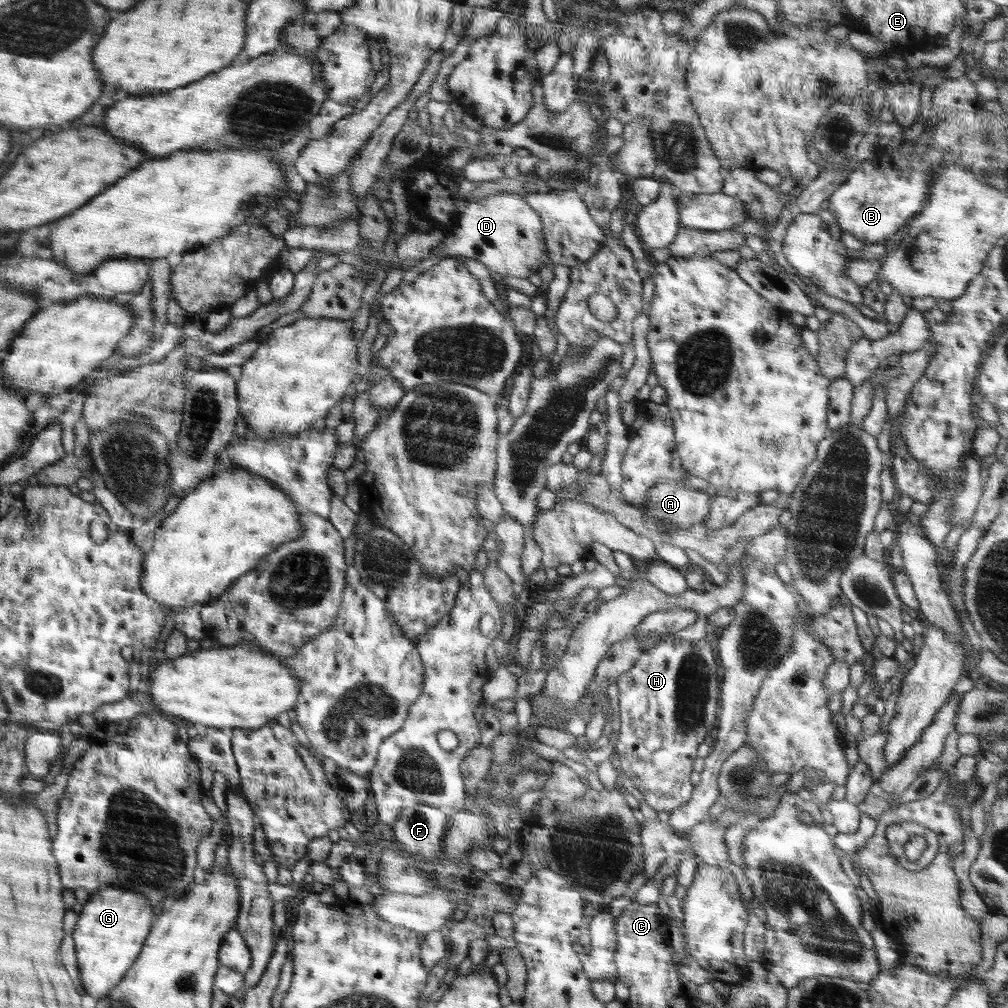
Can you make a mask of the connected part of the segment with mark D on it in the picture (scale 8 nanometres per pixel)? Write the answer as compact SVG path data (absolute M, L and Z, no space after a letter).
M496 193L478 201L468 201L459 217L456 232L432 248L431 256L462 257L484 264L497 278L529 279L542 266L552 264L544 241L540 215L517 193Z

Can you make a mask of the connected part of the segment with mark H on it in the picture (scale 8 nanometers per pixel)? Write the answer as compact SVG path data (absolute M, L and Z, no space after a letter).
M662 638L654 647L644 650L638 662L620 675L616 683L621 732L614 746L621 769L654 810L671 813L690 800L695 788L690 782L692 763L697 758L699 746L717 725L720 680L712 646L704 639Z

